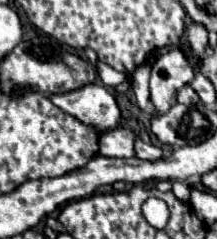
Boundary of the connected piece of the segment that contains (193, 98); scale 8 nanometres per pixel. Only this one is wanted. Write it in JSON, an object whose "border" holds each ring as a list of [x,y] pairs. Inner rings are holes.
{"border":[[[183,86],[183,88],[179,90],[179,94],[177,94],[177,102],[187,104],[187,106],[193,106],[193,104],[199,102],[199,96],[195,94],[195,90],[193,90],[191,86]]]}

